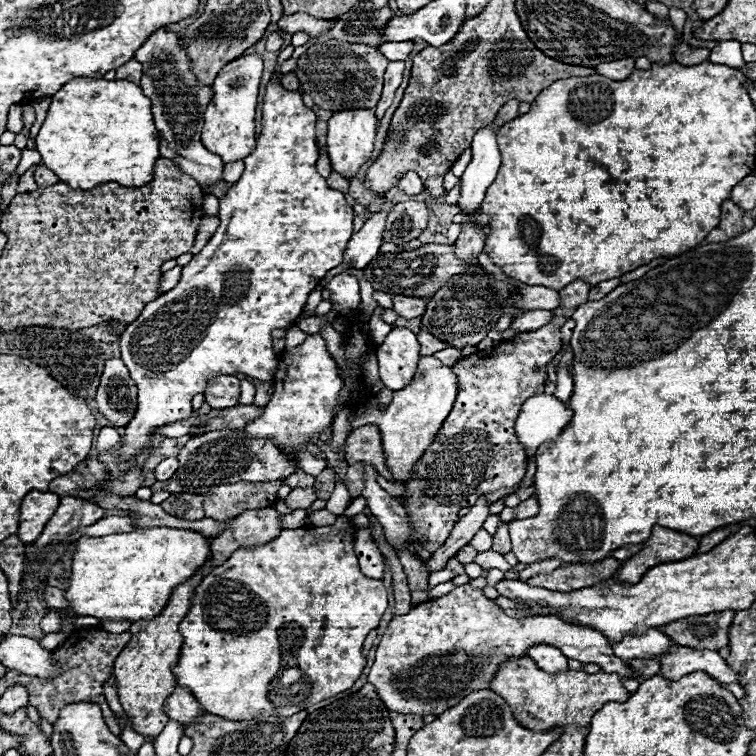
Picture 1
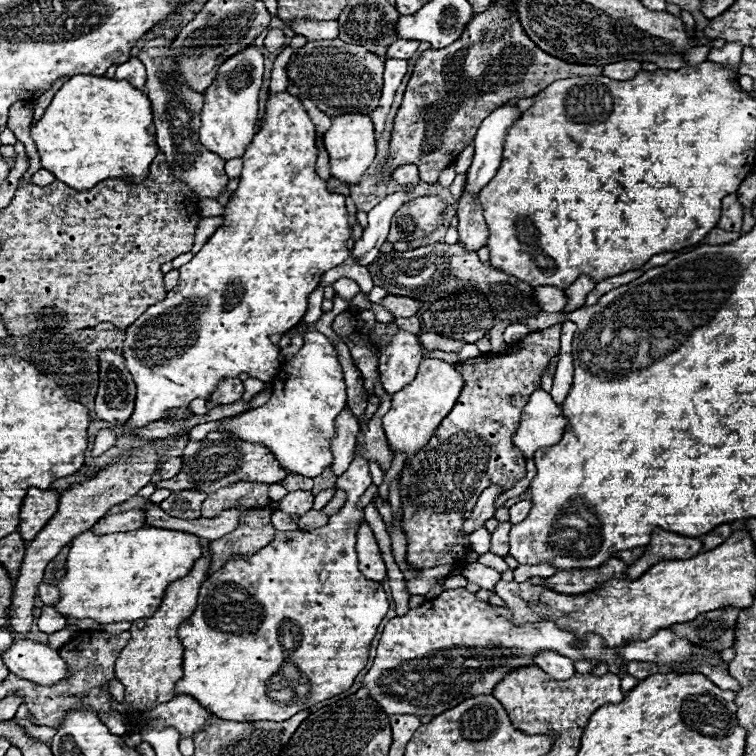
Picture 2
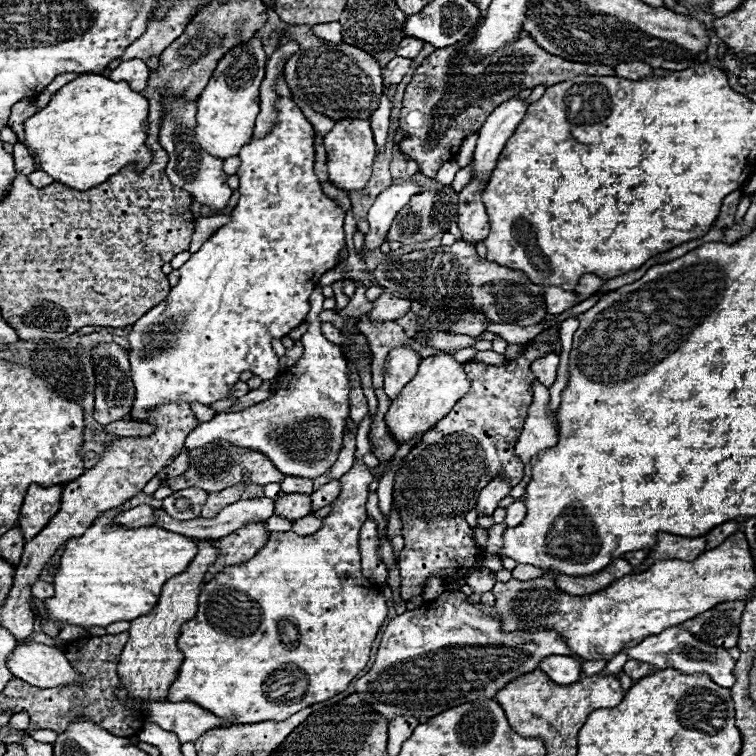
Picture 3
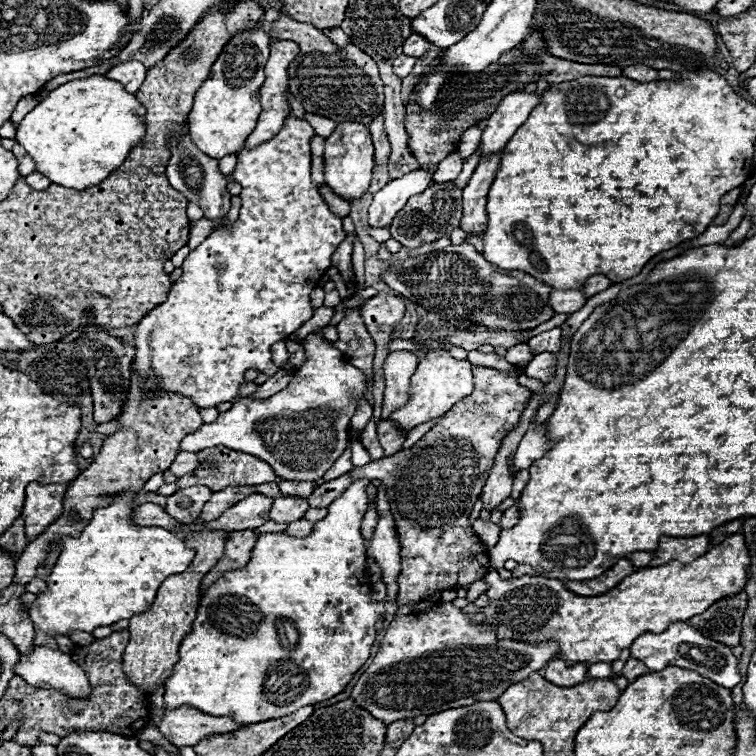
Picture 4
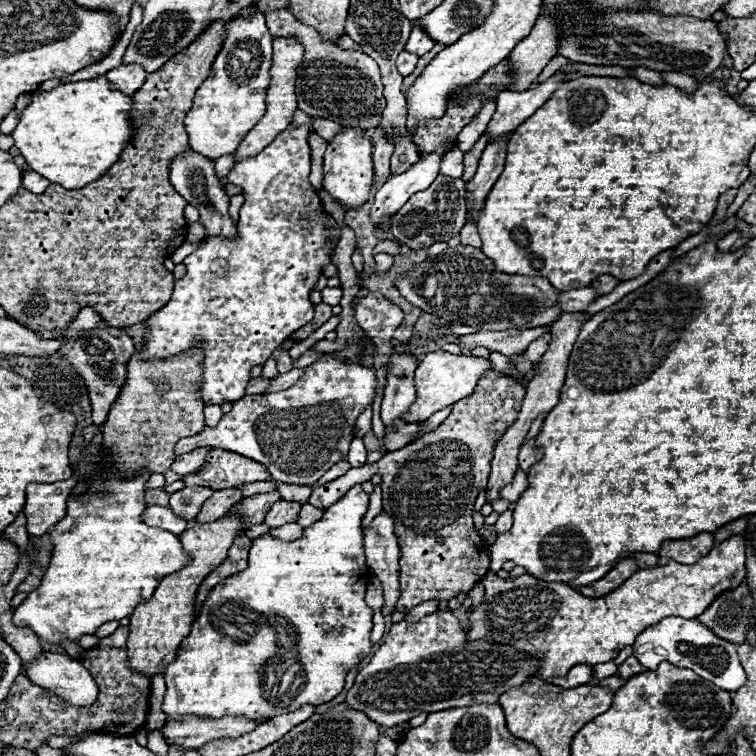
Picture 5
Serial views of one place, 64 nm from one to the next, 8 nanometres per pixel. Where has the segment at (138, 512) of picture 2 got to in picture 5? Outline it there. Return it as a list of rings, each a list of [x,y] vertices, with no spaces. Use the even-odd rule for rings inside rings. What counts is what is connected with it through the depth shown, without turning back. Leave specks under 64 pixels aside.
[[[150,504],[146,508],[142,520],[148,526],[156,526],[156,528],[162,528],[162,530],[168,530],[168,532],[174,532],[174,534],[182,534],[186,530],[186,526],[188,526],[188,522],[178,518],[170,508],[154,506],[154,504]]]

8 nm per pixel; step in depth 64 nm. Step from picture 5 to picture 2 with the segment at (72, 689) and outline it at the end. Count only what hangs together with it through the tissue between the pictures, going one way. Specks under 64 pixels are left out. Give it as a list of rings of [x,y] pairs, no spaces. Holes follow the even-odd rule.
[[[14,640],[2,658],[12,674],[34,684],[54,686],[68,676],[66,662],[58,656],[58,650],[34,640]]]

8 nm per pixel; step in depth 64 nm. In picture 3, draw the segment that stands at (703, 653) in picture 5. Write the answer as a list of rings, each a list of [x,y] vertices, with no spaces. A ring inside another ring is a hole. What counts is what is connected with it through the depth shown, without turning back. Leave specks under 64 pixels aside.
[[[670,626],[666,628],[664,632],[660,634],[654,634],[654,636],[646,636],[640,644],[636,644],[634,648],[628,648],[628,656],[632,660],[640,660],[640,662],[646,662],[646,664],[652,664],[656,666],[658,670],[666,670],[666,668],[676,668],[680,672],[686,672],[686,674],[694,674],[694,672],[704,672],[708,674],[716,684],[720,684],[722,688],[732,688],[734,682],[736,682],[736,676],[734,676],[734,658],[728,654],[726,648],[720,648],[720,646],[712,646],[712,644],[706,644],[702,640],[698,640],[696,636],[692,636],[690,632],[686,632],[684,628],[680,626]]]

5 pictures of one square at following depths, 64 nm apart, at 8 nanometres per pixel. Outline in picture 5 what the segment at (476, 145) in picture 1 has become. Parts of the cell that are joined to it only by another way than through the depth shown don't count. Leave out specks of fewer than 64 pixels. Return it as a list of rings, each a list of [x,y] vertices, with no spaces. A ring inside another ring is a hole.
[[[556,74],[550,76],[546,82],[538,84],[536,88],[524,90],[524,92],[498,92],[498,108],[488,124],[490,130],[490,140],[504,136],[504,132],[510,132],[510,128],[514,130],[516,126],[520,126],[528,116],[532,116],[534,110],[538,110],[554,92],[560,84],[564,84],[566,80],[558,78]]]

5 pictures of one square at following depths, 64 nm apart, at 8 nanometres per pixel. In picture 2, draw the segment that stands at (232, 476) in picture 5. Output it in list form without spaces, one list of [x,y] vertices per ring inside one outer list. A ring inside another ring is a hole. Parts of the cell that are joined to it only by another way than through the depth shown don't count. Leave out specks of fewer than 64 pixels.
[[[212,432],[202,442],[188,442],[182,454],[184,466],[182,470],[170,478],[156,482],[156,488],[168,488],[168,490],[202,490],[206,494],[216,492],[218,488],[230,486],[234,482],[262,482],[262,484],[274,484],[288,476],[286,470],[280,468],[276,458],[270,454],[268,448],[260,444],[248,444],[240,442],[236,438],[230,438],[228,434]]]

